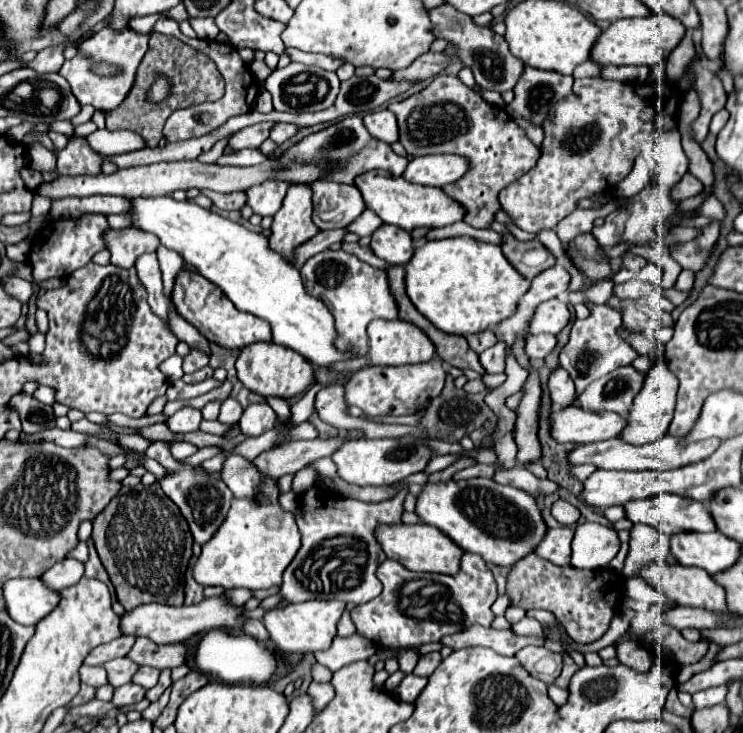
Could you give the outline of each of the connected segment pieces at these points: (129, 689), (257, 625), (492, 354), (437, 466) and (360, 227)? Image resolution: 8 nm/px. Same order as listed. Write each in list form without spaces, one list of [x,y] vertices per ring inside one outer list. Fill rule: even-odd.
[[[127,683],[123,687],[115,689],[115,697],[113,697],[113,705],[115,707],[125,707],[125,705],[133,705],[139,703],[145,697],[145,689],[135,685],[135,683]]]
[[[251,621],[251,623],[247,623],[245,629],[243,629],[243,633],[251,635],[251,637],[257,639],[257,641],[267,641],[267,639],[269,639],[269,633],[267,633],[263,621]]]
[[[499,341],[491,349],[483,351],[479,355],[479,361],[481,361],[485,373],[503,373],[505,371],[505,345]]]
[[[434,454],[423,472],[433,473],[442,470],[459,459],[458,454]]]
[[[367,209],[364,211],[351,225],[348,225],[346,229],[350,233],[355,233],[359,237],[371,236],[375,229],[379,229],[383,225],[383,221],[371,211]]]

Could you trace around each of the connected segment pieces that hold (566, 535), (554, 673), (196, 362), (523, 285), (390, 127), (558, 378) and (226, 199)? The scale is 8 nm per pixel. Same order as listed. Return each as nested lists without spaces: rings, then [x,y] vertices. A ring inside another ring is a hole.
[[[559,527],[559,529],[549,529],[535,553],[541,559],[547,559],[549,563],[555,565],[567,565],[571,557],[571,539],[573,539],[573,529],[571,527]]]
[[[525,647],[517,653],[517,659],[535,679],[541,679],[547,685],[551,685],[561,673],[561,655],[545,647]]]
[[[193,349],[193,351],[183,359],[183,371],[185,371],[185,373],[193,373],[193,371],[205,367],[207,363],[209,363],[209,357],[207,357],[205,353]]]
[[[473,237],[427,241],[415,249],[405,269],[407,295],[413,305],[437,329],[453,335],[481,333],[511,317],[531,283],[507,261],[499,245]]]
[[[381,109],[381,111],[375,111],[371,115],[365,115],[363,117],[365,121],[365,127],[367,131],[379,139],[379,141],[385,141],[385,143],[395,143],[399,139],[399,131],[397,131],[397,119],[391,111],[387,109]]]
[[[557,367],[551,377],[549,377],[549,393],[553,403],[563,409],[563,407],[573,407],[577,405],[577,393],[575,393],[575,385],[569,377],[569,373],[563,367]]]
[[[201,191],[203,195],[207,195],[215,207],[219,209],[227,209],[227,211],[239,211],[245,203],[247,203],[247,195],[245,193],[217,193],[217,191]]]

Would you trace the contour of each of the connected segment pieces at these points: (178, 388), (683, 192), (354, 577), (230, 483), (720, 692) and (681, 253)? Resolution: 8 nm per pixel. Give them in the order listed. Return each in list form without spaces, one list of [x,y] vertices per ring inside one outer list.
[[[179,379],[179,381],[173,381],[173,383],[169,385],[165,397],[167,397],[169,401],[173,401],[173,399],[193,399],[193,397],[199,397],[199,395],[215,389],[217,385],[219,385],[219,383],[217,383],[215,379],[207,379],[207,381],[201,381],[201,383],[197,383],[197,385],[189,385],[189,383],[185,383],[183,379]]]
[[[687,173],[687,175],[677,183],[677,187],[673,189],[673,197],[679,199],[679,201],[683,201],[683,199],[687,199],[687,197],[693,197],[693,195],[701,193],[701,189],[703,189],[701,181],[695,179],[691,173]]]
[[[311,485],[299,495],[299,507],[295,513],[299,531],[303,535],[301,549],[293,563],[283,573],[281,595],[289,603],[301,603],[311,599],[345,601],[345,603],[367,603],[381,591],[381,583],[375,575],[383,561],[383,549],[375,543],[375,527],[381,523],[399,523],[403,513],[403,499],[407,489],[399,491],[393,499],[381,503],[365,503],[347,497],[317,497],[317,487]]]
[[[229,453],[225,457],[223,469],[221,469],[221,479],[225,481],[225,485],[233,491],[233,495],[237,499],[247,499],[257,493],[257,489],[259,489],[257,485],[261,481],[259,475],[261,473],[249,459],[245,459],[237,453]]]
[[[711,687],[705,691],[699,691],[693,695],[693,703],[695,709],[703,709],[703,707],[713,707],[719,703],[725,703],[725,695],[727,695],[727,687]]]
[[[713,221],[713,225],[703,229],[703,235],[699,235],[693,241],[687,241],[687,243],[683,243],[683,247],[677,247],[675,251],[671,251],[671,257],[683,269],[691,269],[697,273],[705,267],[717,239],[719,239],[719,221]]]

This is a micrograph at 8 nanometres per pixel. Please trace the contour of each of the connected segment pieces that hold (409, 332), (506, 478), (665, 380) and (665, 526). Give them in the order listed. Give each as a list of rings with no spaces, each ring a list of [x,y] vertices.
[[[375,319],[367,331],[371,365],[415,365],[435,355],[431,339],[413,323]]]
[[[523,467],[499,469],[499,471],[495,471],[493,481],[495,481],[495,483],[501,483],[501,485],[511,485],[511,487],[523,489],[523,491],[527,491],[527,493],[533,495],[533,497],[537,497],[539,493],[549,495],[549,493],[553,493],[553,491],[559,489],[559,487],[557,487],[555,483],[551,483],[549,479],[541,481],[541,479],[537,479],[531,471],[527,471],[527,469],[523,469]]]
[[[665,359],[655,361],[651,371],[645,375],[643,389],[637,393],[637,397],[633,401],[633,407],[631,407],[629,417],[627,417],[627,429],[623,431],[621,437],[627,443],[631,443],[631,445],[641,445],[641,443],[657,441],[659,437],[663,437],[667,433],[667,429],[669,429],[669,423],[671,423],[671,415],[673,415],[673,409],[675,409],[677,389],[679,389],[679,381],[669,371]]]
[[[657,495],[623,505],[625,517],[633,523],[651,525],[663,535],[683,531],[715,531],[715,523],[703,503],[683,499],[679,495]]]

